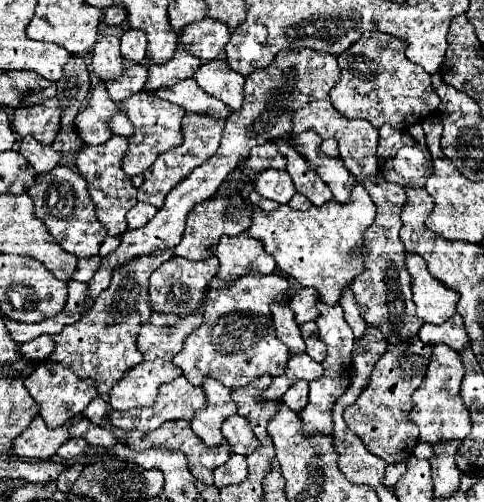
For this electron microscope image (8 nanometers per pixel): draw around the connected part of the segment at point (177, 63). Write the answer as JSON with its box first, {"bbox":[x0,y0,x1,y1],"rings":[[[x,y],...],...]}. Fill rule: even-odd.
{"bbox":[146,45,202,91],"rings":[[[182,45],[176,47],[174,57],[166,61],[166,65],[150,65],[150,81],[146,81],[146,91],[154,91],[158,87],[170,87],[176,85],[182,79],[194,77],[194,73],[200,69],[202,59],[194,57]]]}

